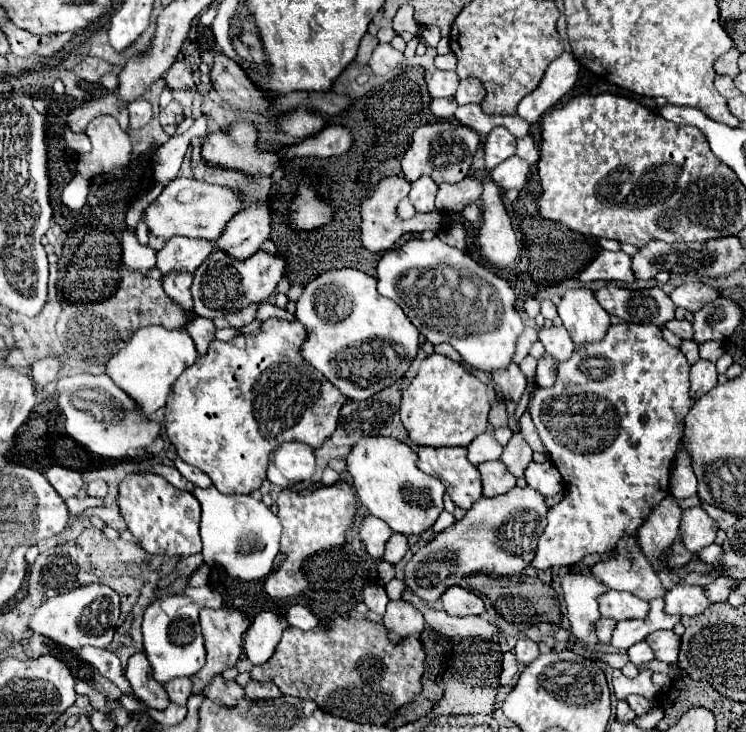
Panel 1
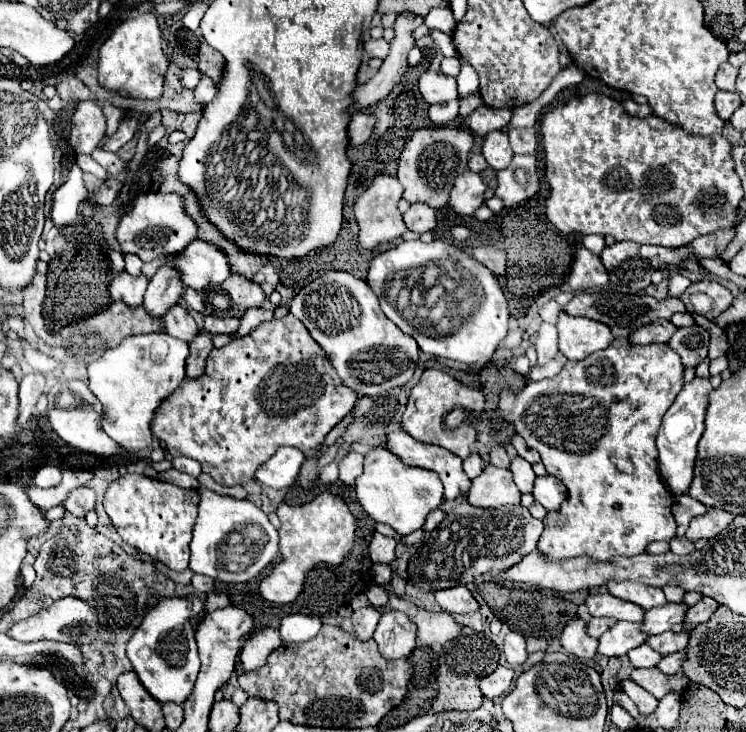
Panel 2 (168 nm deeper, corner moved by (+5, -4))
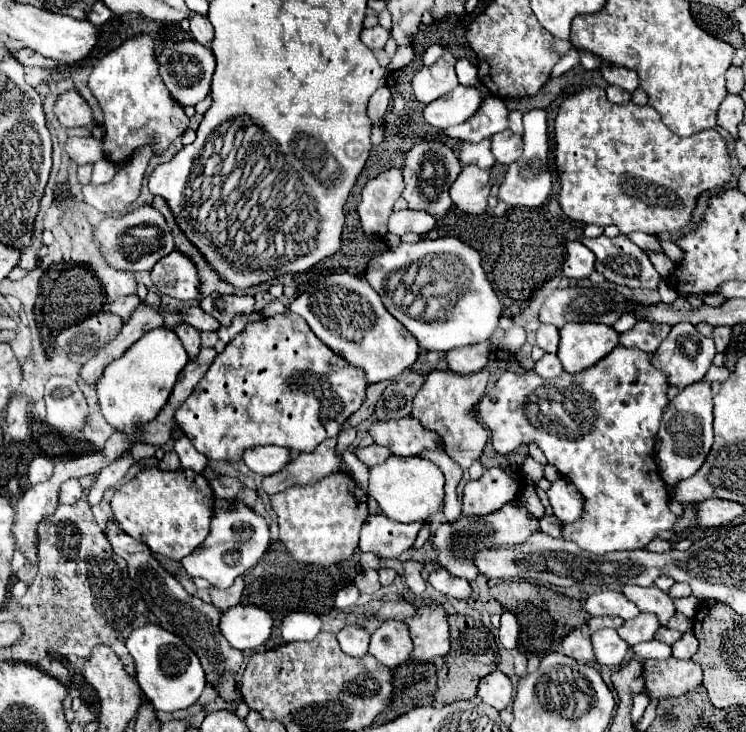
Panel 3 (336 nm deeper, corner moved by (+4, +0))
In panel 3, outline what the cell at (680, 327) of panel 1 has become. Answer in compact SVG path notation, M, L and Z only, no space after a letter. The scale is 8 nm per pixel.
M639 320L635 328L619 334L619 344L623 346L635 346L645 352L655 352L659 344L667 338L671 326L667 324L657 324L651 320Z

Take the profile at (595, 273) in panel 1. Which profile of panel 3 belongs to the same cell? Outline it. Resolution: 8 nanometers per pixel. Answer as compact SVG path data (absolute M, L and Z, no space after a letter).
M581 242L567 244L567 260L563 272L569 280L585 280L595 270L595 254Z

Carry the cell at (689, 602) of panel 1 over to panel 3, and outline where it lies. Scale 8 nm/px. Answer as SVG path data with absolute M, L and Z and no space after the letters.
M641 612L637 618L625 620L625 624L617 632L623 640L627 640L629 646L635 646L639 642L651 640L659 628L661 628L661 624L659 624L659 620L655 620L655 614Z

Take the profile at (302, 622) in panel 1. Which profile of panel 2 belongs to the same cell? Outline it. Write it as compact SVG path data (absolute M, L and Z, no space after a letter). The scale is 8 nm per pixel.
M290 614L290 616L282 618L282 622L280 622L280 638L284 644L308 642L318 634L320 626L322 626L322 622L316 616Z

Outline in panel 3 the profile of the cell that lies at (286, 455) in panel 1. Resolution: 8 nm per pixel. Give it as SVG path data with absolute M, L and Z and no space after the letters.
M257 446L243 454L243 462L261 476L273 476L291 462L291 452L279 446Z

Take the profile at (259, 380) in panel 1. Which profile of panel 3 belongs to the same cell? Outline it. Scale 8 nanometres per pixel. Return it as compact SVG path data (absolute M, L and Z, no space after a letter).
M285 310L283 314L269 316L261 322L247 324L221 354L215 356L203 380L195 386L193 394L175 412L179 430L191 440L195 450L209 460L237 464L243 460L247 448L275 444L297 452L313 452L325 438L337 436L341 424L359 410L365 400L367 380L359 368L351 368L341 356L327 348L301 316Z

